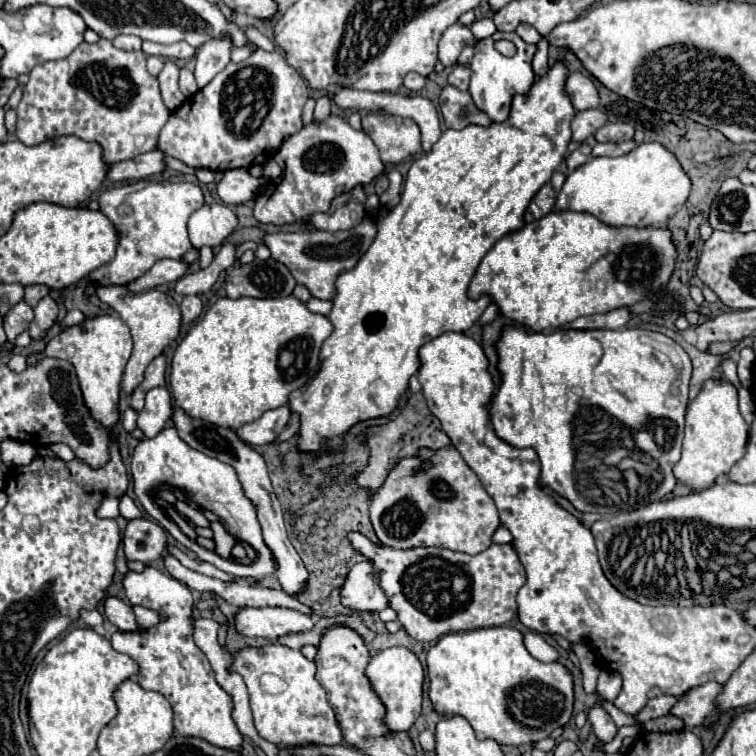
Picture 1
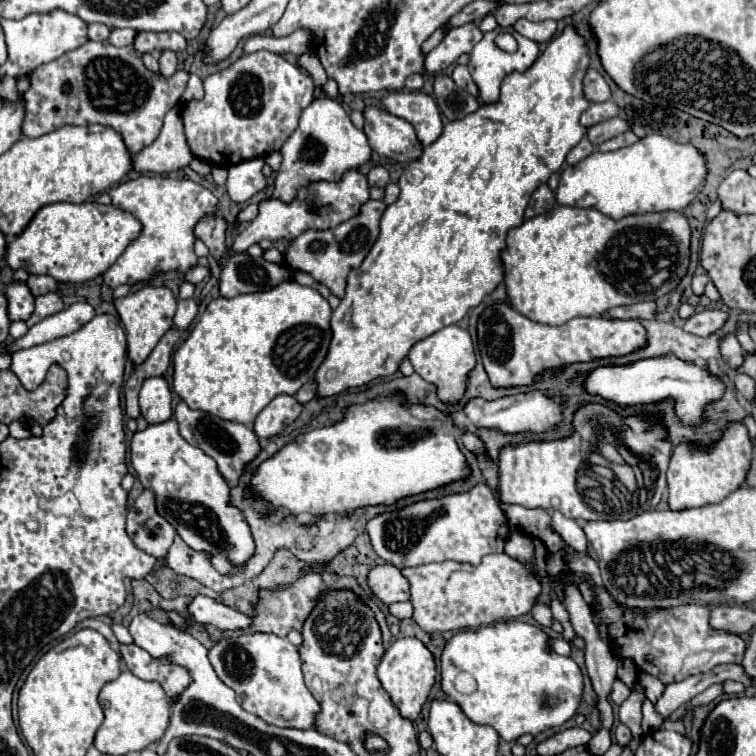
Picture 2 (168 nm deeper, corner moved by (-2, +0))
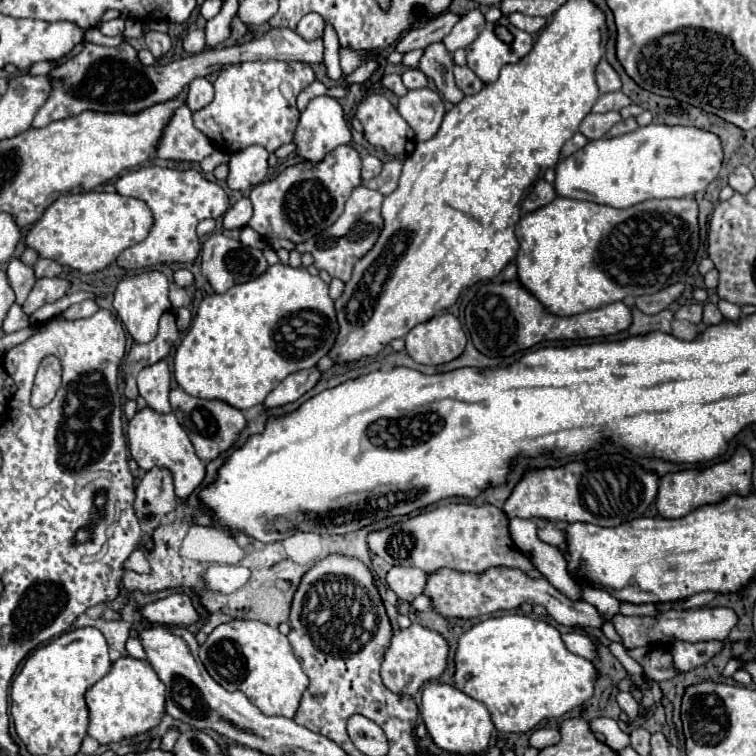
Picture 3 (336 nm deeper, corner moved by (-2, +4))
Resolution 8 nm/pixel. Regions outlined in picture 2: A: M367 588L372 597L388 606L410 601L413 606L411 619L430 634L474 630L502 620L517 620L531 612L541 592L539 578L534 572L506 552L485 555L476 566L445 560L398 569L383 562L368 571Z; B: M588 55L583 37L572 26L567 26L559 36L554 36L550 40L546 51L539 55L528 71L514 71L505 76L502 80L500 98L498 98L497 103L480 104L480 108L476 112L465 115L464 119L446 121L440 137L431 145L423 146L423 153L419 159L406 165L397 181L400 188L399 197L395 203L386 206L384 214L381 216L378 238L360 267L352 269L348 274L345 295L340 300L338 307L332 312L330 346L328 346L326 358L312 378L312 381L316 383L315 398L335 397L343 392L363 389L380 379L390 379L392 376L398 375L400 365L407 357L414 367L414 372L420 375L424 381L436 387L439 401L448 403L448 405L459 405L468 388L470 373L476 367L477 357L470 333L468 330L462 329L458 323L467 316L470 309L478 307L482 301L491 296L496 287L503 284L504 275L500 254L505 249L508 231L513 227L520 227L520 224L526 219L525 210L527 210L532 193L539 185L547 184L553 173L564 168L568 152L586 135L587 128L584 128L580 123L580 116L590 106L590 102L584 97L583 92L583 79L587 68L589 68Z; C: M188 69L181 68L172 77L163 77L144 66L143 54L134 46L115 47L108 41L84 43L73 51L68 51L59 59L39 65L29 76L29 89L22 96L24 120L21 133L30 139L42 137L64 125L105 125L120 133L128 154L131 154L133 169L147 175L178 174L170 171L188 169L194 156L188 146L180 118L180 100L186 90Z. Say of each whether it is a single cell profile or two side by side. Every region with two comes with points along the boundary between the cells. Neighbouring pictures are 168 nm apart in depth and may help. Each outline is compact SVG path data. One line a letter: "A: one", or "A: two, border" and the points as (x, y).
A: two, border (400, 569), (401, 574), (409, 585), (409, 600)
B: two, border (457, 324), (448, 324), (418, 340), (409, 349), (408, 357)
C: two, border (179, 105), (175, 105), (164, 116), (163, 125), (155, 139), (131, 155)

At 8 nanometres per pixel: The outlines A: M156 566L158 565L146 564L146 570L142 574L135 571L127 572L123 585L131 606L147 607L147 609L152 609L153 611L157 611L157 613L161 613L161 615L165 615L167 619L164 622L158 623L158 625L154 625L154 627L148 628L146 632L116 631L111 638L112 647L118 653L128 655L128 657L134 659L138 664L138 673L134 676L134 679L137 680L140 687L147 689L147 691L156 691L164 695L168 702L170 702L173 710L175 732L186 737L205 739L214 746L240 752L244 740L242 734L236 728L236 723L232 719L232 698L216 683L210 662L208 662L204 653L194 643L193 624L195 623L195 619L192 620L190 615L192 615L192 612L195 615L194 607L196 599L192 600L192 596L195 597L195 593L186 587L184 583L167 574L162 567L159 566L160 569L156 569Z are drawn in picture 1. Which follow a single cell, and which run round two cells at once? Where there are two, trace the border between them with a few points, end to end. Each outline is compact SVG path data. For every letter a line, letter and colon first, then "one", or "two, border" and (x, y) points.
A: one

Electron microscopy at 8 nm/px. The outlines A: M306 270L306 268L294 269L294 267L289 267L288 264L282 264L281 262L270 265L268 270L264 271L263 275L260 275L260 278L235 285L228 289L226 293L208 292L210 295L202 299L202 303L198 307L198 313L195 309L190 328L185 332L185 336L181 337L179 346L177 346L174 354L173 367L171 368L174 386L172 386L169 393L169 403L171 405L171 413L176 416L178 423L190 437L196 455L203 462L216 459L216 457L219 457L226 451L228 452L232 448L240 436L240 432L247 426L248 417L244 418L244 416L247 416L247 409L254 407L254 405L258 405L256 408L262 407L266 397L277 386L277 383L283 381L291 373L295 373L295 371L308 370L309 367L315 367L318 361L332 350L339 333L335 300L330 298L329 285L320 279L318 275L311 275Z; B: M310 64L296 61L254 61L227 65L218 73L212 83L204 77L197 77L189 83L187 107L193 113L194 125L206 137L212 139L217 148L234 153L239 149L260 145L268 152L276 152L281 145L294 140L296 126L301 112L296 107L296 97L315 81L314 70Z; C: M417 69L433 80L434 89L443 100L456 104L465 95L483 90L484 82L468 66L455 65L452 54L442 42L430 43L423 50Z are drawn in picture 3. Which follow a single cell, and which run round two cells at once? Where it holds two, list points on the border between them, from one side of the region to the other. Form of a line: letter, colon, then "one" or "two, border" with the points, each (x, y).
A: two, border (174, 385), (178, 385), (193, 396), (218, 398), (240, 408), (245, 413)
B: two, border (213, 83), (213, 98), (205, 106), (193, 113)
C: two, border (455, 65), (452, 68), (454, 82), (464, 96)

